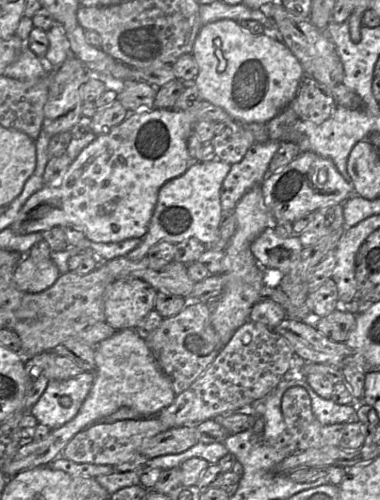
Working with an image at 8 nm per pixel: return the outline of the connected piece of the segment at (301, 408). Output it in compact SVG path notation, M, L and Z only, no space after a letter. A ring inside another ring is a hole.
M305 388L287 389L281 408L287 433L296 440L297 449L305 451L339 445L345 424L321 424L312 412L311 398Z

